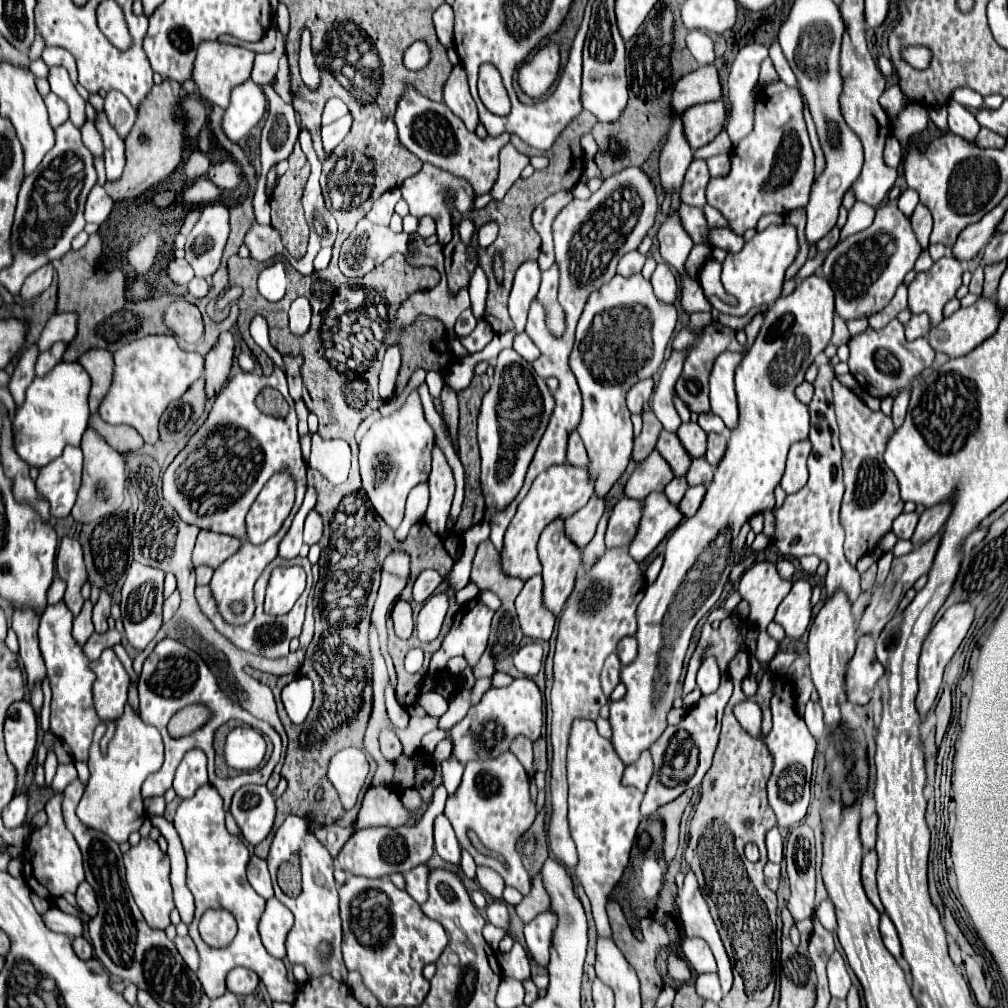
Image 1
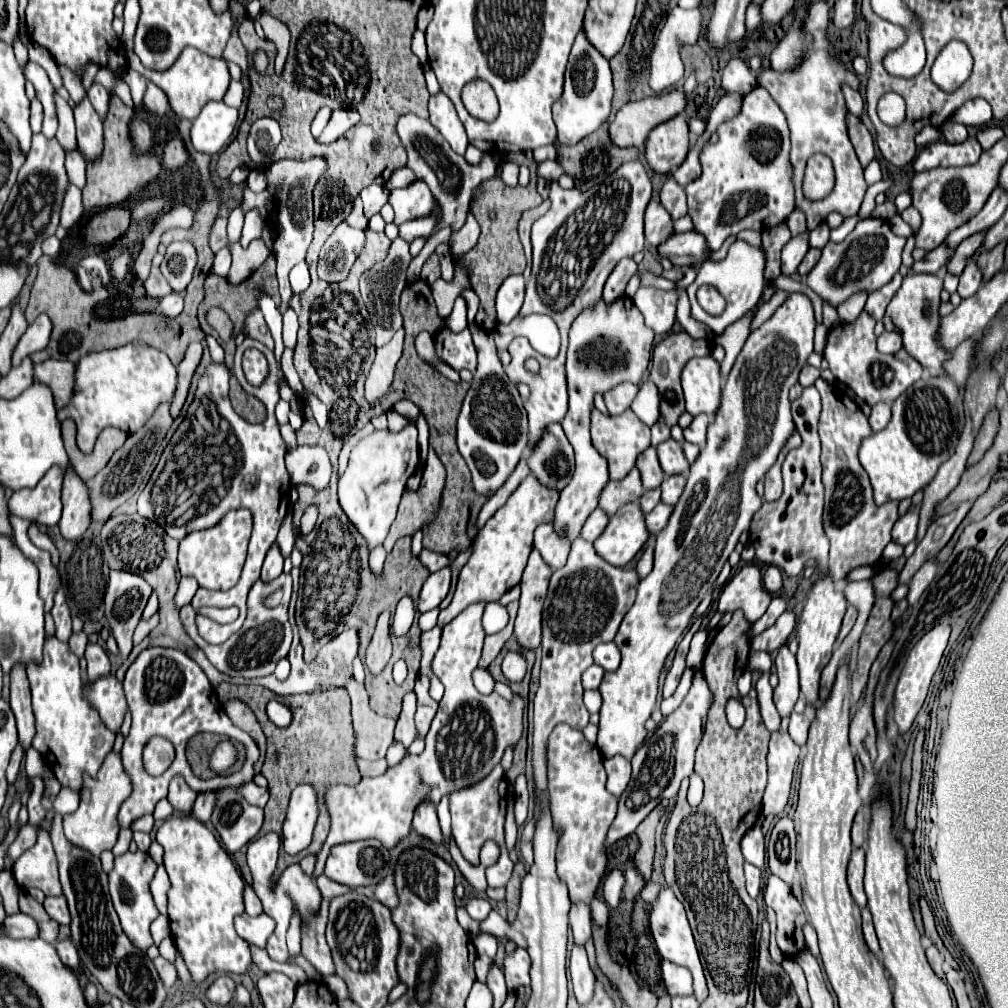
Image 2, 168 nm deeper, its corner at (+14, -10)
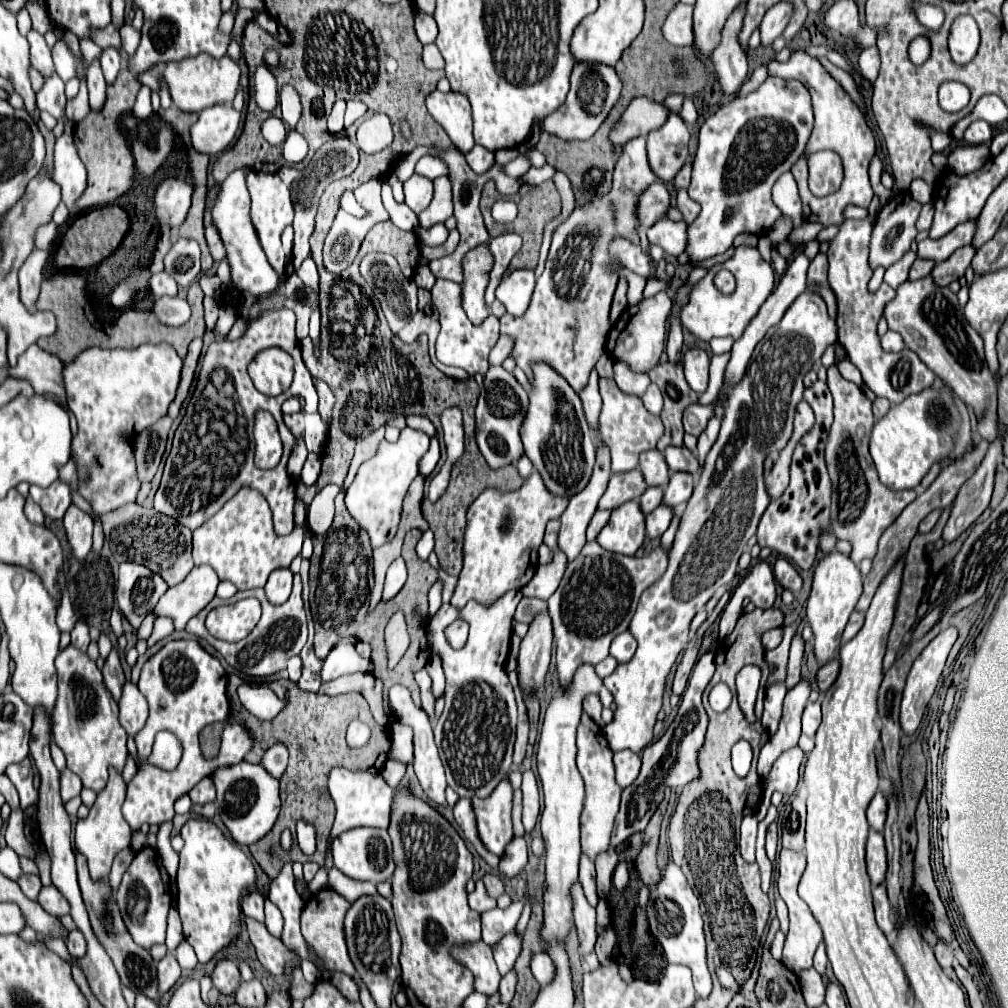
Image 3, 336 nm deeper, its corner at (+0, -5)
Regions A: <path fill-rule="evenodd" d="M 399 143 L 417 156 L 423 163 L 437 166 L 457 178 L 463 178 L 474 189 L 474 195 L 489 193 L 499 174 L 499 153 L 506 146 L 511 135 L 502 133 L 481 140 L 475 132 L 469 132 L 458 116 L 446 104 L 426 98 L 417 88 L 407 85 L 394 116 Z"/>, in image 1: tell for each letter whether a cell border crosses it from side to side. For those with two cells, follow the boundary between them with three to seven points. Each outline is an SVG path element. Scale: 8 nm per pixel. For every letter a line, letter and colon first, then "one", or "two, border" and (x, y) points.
A: one

